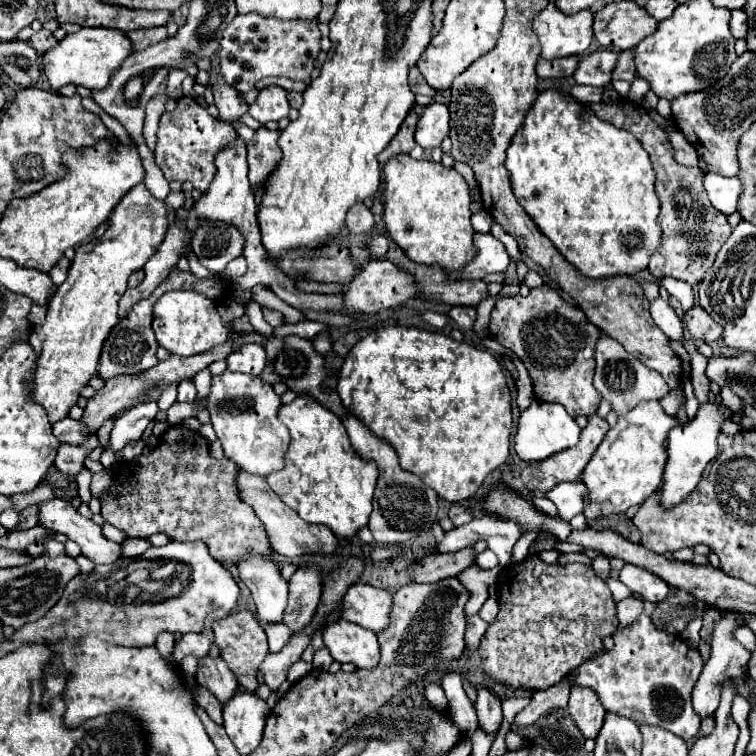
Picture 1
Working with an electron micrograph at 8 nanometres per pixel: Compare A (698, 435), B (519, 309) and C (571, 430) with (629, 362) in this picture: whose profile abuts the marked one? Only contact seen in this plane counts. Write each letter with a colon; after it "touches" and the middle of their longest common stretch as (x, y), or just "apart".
A: apart
B: touches (594, 369)
C: apart

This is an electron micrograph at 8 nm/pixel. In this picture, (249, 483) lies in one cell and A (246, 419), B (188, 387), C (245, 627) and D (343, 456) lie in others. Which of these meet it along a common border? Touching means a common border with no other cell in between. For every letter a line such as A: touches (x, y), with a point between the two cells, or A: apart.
A: touches (252, 472)
B: apart
C: apart
D: touches (297, 511)

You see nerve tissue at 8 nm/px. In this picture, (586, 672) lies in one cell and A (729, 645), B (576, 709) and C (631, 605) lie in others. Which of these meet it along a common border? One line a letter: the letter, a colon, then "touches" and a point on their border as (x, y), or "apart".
A: touches (692, 690)
B: touches (595, 692)
C: touches (631, 621)

